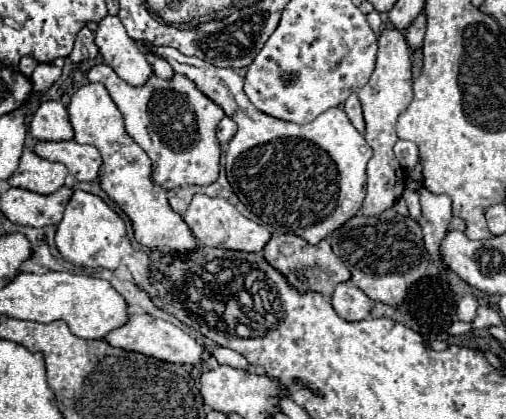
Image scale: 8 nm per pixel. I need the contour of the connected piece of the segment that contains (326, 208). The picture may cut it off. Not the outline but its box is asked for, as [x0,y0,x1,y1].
[143,43,371,245]

